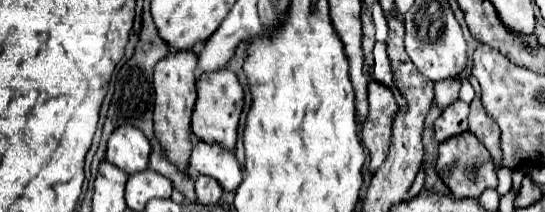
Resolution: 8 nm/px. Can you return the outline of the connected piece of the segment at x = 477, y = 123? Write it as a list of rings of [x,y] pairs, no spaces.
[[[470,78],[470,84],[476,90],[476,98],[470,102],[470,116],[468,116],[468,132],[474,134],[490,152],[492,162],[498,166],[502,160],[502,150],[500,150],[500,128],[492,118],[488,118],[486,110],[482,108],[480,102],[480,86],[474,78]]]

